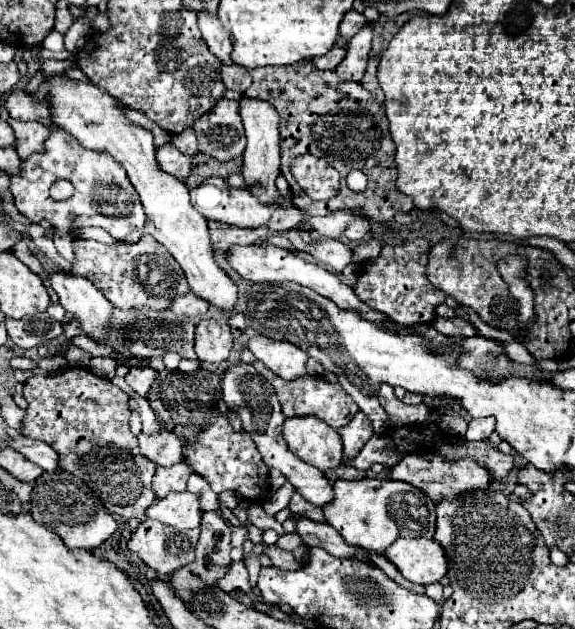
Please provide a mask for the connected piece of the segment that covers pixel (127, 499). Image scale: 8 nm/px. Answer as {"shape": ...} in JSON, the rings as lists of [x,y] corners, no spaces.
{"shape":[[[65,367],[53,375],[29,377],[23,397],[29,407],[25,409],[21,435],[41,439],[57,449],[61,453],[61,467],[81,477],[101,497],[109,513],[145,519],[147,507],[155,501],[151,489],[155,465],[141,457],[137,437],[129,431],[129,395],[85,367]]]}

